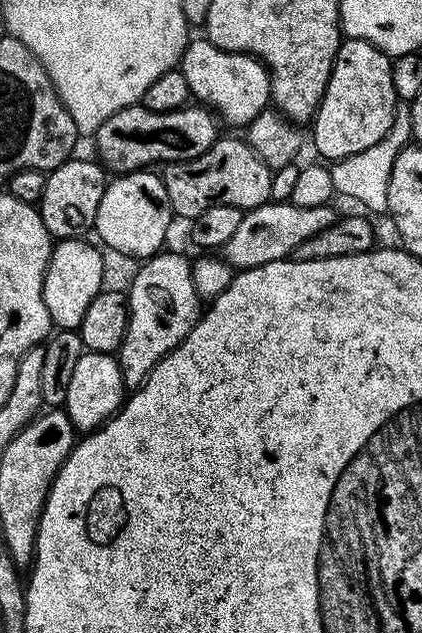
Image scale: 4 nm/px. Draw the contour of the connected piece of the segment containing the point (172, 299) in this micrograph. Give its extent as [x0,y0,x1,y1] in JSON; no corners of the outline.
[116,252,200,384]

